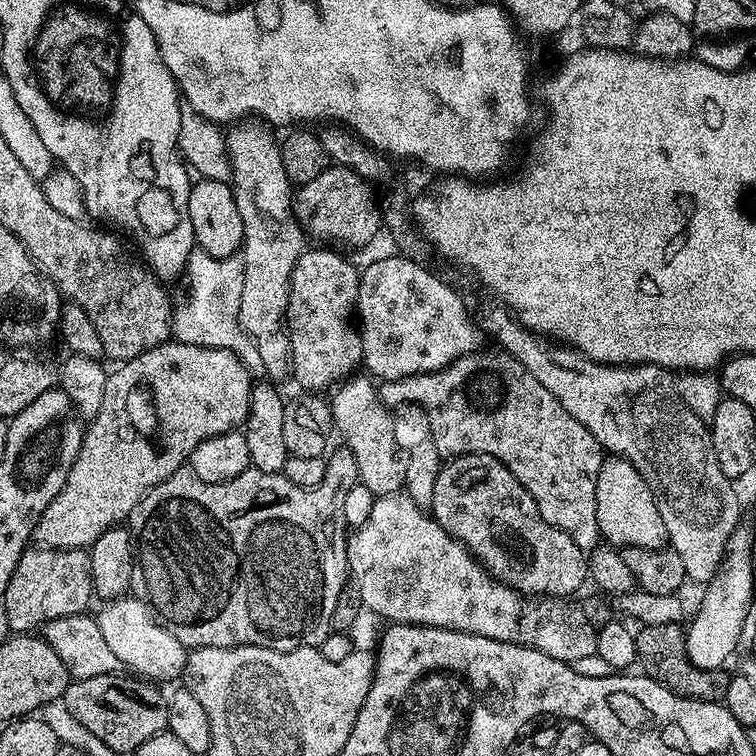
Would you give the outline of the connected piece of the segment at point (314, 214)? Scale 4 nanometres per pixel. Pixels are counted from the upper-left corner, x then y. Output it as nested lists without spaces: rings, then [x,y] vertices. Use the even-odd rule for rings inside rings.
[[[329,166],[326,170],[322,170],[322,174],[318,174],[318,178],[314,178],[314,182],[306,182],[295,189],[292,197],[292,214],[296,217],[296,221],[300,223],[300,227],[304,229],[305,233],[307,233],[311,239],[312,236],[316,239],[313,241],[327,242],[332,246],[340,246],[336,244],[349,244],[352,248],[364,248],[379,234],[380,230],[382,232],[381,205],[378,203],[378,196],[375,196],[375,194],[372,193],[372,188],[373,185],[360,177],[354,170],[339,166]]]

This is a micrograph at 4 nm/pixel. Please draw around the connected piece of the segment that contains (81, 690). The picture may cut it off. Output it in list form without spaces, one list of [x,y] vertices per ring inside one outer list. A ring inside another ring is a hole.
[[[132,674],[99,676],[72,680],[64,691],[62,699],[70,714],[74,714],[74,718],[78,718],[78,722],[82,722],[82,726],[86,726],[90,734],[94,734],[94,738],[102,738],[102,742],[106,742],[106,746],[110,746],[110,750],[114,750],[117,754],[124,754],[124,752],[132,754],[138,746],[142,746],[142,742],[146,742],[146,738],[154,738],[154,734],[163,732],[168,727],[166,696],[163,691],[160,693],[156,688],[159,687],[155,683]]]

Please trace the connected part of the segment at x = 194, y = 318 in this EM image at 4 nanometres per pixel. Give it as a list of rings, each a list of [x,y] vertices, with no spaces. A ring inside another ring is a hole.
[[[193,250],[188,258],[186,277],[188,276],[188,301],[175,309],[170,325],[170,332],[181,344],[190,346],[202,346],[203,348],[217,348],[218,350],[230,350],[233,352],[253,374],[263,373],[262,358],[258,358],[258,350],[254,342],[242,330],[238,310],[242,302],[242,282],[244,281],[244,261],[239,255],[226,258],[214,258],[210,254],[199,250]]]

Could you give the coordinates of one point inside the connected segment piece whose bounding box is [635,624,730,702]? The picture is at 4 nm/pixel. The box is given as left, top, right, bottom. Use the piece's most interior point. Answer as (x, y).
(661, 650)

